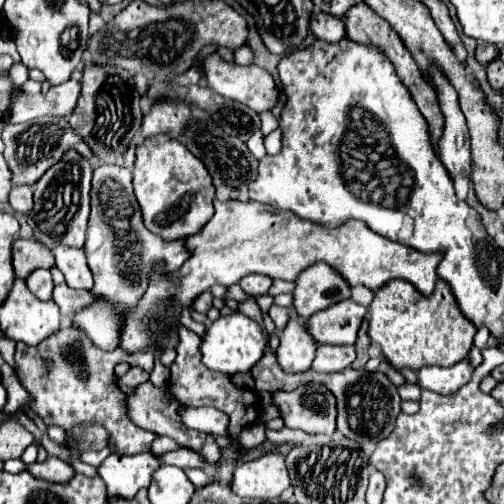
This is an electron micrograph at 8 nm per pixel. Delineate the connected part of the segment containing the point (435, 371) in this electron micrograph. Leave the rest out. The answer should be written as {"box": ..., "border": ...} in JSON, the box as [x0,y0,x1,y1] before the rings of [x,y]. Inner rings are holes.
{"box":[417,359,473,395],"border":[[[463,359],[451,367],[423,367],[419,369],[417,379],[421,389],[449,395],[471,379],[471,371],[473,367],[469,365],[467,359]]]}

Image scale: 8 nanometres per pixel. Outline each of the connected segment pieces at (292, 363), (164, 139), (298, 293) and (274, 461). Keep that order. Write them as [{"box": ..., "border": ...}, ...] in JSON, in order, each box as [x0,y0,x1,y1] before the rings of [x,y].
[{"box":[277,317,315,373],"border":[[[295,317],[289,319],[287,327],[279,333],[281,343],[277,347],[277,363],[287,373],[303,373],[311,367],[311,361],[315,357],[315,341],[305,331],[303,323],[299,323]]]},{"box":[133,135,215,241],"border":[[[167,135],[147,137],[137,147],[133,187],[143,213],[145,227],[167,241],[193,235],[213,215],[215,187],[211,183],[209,171],[199,159],[195,159],[195,155],[191,155],[191,151],[187,151],[183,143]]]},{"box":[293,263,349,319],"border":[[[327,263],[307,267],[295,281],[293,307],[303,319],[349,297],[349,285]]]},{"box":[231,453,289,499],"border":[[[267,453],[259,459],[239,463],[231,481],[231,491],[239,497],[275,499],[289,487],[289,475],[281,453]]]}]

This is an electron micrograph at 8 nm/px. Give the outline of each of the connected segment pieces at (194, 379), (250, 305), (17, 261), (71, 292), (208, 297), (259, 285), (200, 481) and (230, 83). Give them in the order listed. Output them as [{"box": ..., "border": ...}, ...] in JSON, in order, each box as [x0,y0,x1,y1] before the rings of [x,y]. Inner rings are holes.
[{"box":[167,327,259,437],"border":[[[179,327],[179,345],[177,345],[177,359],[171,365],[171,379],[167,381],[169,391],[179,399],[181,405],[191,405],[191,407],[201,407],[201,405],[209,405],[215,407],[219,411],[223,411],[229,417],[229,425],[227,425],[227,433],[229,437],[237,437],[239,431],[243,431],[243,427],[251,425],[253,421],[259,419],[259,403],[257,403],[257,393],[255,391],[245,391],[235,387],[227,375],[219,373],[219,371],[211,371],[207,367],[203,367],[201,359],[199,359],[199,343],[201,337],[193,331],[189,331],[187,327]],[[255,393],[255,399],[253,399]],[[253,401],[255,401],[255,413],[253,413]]]},{"box":[239,299,267,335],"border":[[[249,299],[249,301],[241,301],[241,303],[239,303],[239,311],[241,311],[243,315],[247,315],[247,317],[257,319],[257,323],[263,327],[263,335],[267,335],[265,325],[263,325],[263,319],[261,319],[261,309],[259,309],[259,305],[257,305],[253,299]]]},{"box":[13,239,55,279],"border":[[[17,239],[13,243],[13,269],[19,279],[27,279],[27,275],[39,267],[49,269],[53,263],[55,259],[45,245],[33,239]]]},{"box":[53,283,95,317],"border":[[[67,283],[55,285],[55,289],[53,289],[53,301],[59,305],[63,317],[75,315],[75,311],[81,311],[83,307],[87,307],[87,303],[91,303],[91,299],[95,299],[93,291],[73,289],[73,287],[67,287]]]},{"box":[193,291,213,313],"border":[[[207,291],[207,293],[201,293],[201,295],[195,299],[193,309],[197,309],[199,313],[207,313],[207,311],[211,309],[211,305],[213,305],[213,295],[211,295],[211,291]]]},{"box":[241,275,271,295],"border":[[[247,275],[241,279],[241,289],[245,293],[251,293],[251,295],[265,295],[271,287],[271,279],[267,279],[265,275]]]},{"box":[185,469,215,487],"border":[[[185,469],[185,473],[187,473],[187,477],[195,483],[195,487],[205,487],[207,483],[213,483],[213,481],[215,481],[215,479],[209,477],[203,469]]]},{"box":[203,53,279,113],"border":[[[211,53],[211,55],[207,55],[207,57],[203,59],[203,73],[205,73],[205,77],[207,77],[207,85],[209,85],[215,93],[219,93],[219,95],[223,95],[223,97],[227,97],[227,99],[235,99],[235,101],[239,101],[239,103],[251,107],[251,109],[257,111],[257,113],[269,111],[269,109],[273,107],[273,103],[277,101],[277,95],[279,95],[279,93],[277,93],[277,87],[275,87],[273,77],[271,77],[265,69],[261,69],[261,67],[257,67],[257,65],[241,67],[241,65],[237,65],[237,63],[227,63],[227,61],[223,61],[217,53]]]}]

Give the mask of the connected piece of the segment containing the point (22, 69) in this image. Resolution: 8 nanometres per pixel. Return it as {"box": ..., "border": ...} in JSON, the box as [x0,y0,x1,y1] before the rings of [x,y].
{"box":[9,62,29,88],"border":[[[22,62],[14,64],[9,73],[13,83],[19,88],[29,79],[29,69]]]}

